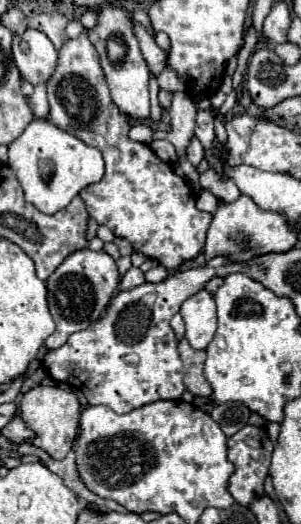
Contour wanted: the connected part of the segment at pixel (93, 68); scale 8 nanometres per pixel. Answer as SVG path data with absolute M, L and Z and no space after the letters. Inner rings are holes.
M88 34L68 40L58 50L58 64L48 80L50 122L60 130L70 130L76 138L102 152L106 174L94 186L82 190L82 200L90 218L108 226L114 236L126 238L136 252L158 260L166 270L176 270L198 256L206 242L212 214L196 210L196 196L184 178L178 178L172 166L166 166L146 144L128 138L130 118L114 106L98 52Z

